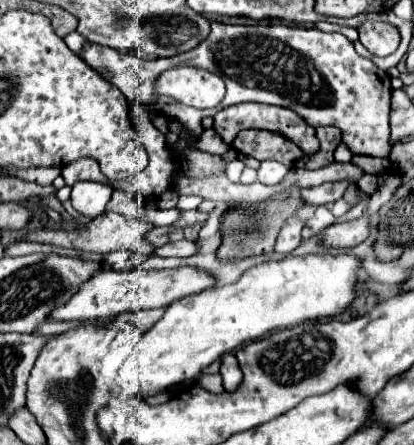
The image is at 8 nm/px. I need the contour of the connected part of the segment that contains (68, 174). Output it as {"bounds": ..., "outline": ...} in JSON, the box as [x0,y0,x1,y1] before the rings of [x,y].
{"bounds":[61,159,107,185],"outline":[[[79,159],[75,163],[69,163],[61,171],[63,179],[67,185],[75,185],[77,181],[97,181],[97,183],[107,183],[105,175],[99,169],[99,163],[95,159]]]}

